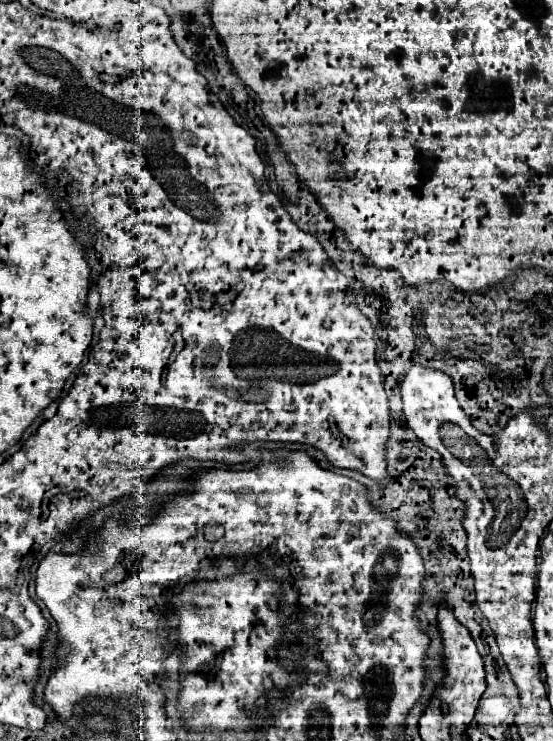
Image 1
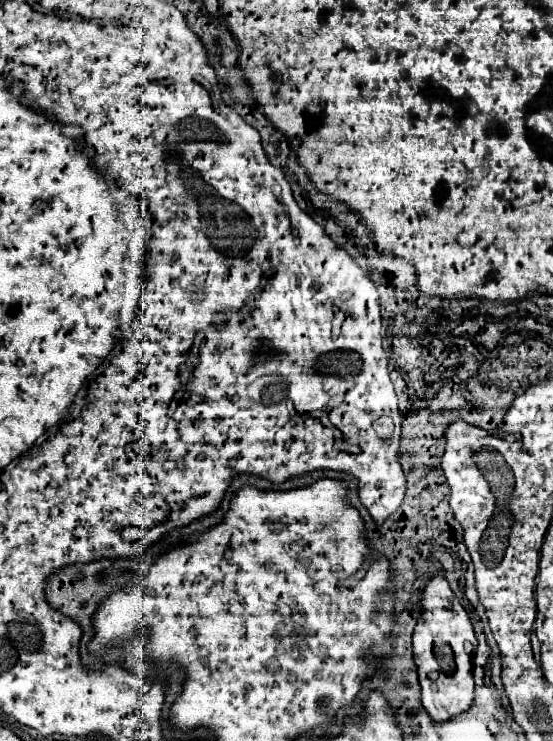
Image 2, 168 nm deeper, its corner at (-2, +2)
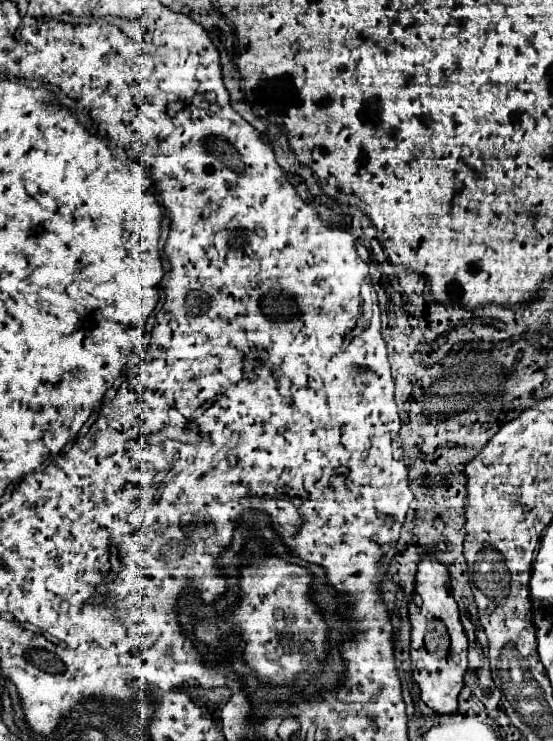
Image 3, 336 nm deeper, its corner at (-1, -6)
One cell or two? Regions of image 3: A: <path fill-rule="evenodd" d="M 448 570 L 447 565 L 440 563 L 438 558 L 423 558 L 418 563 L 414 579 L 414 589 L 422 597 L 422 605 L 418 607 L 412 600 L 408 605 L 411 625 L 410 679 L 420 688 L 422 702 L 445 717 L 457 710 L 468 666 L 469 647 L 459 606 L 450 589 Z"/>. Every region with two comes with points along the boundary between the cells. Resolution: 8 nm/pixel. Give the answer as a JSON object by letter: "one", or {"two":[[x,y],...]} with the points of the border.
{"A":"one"}

